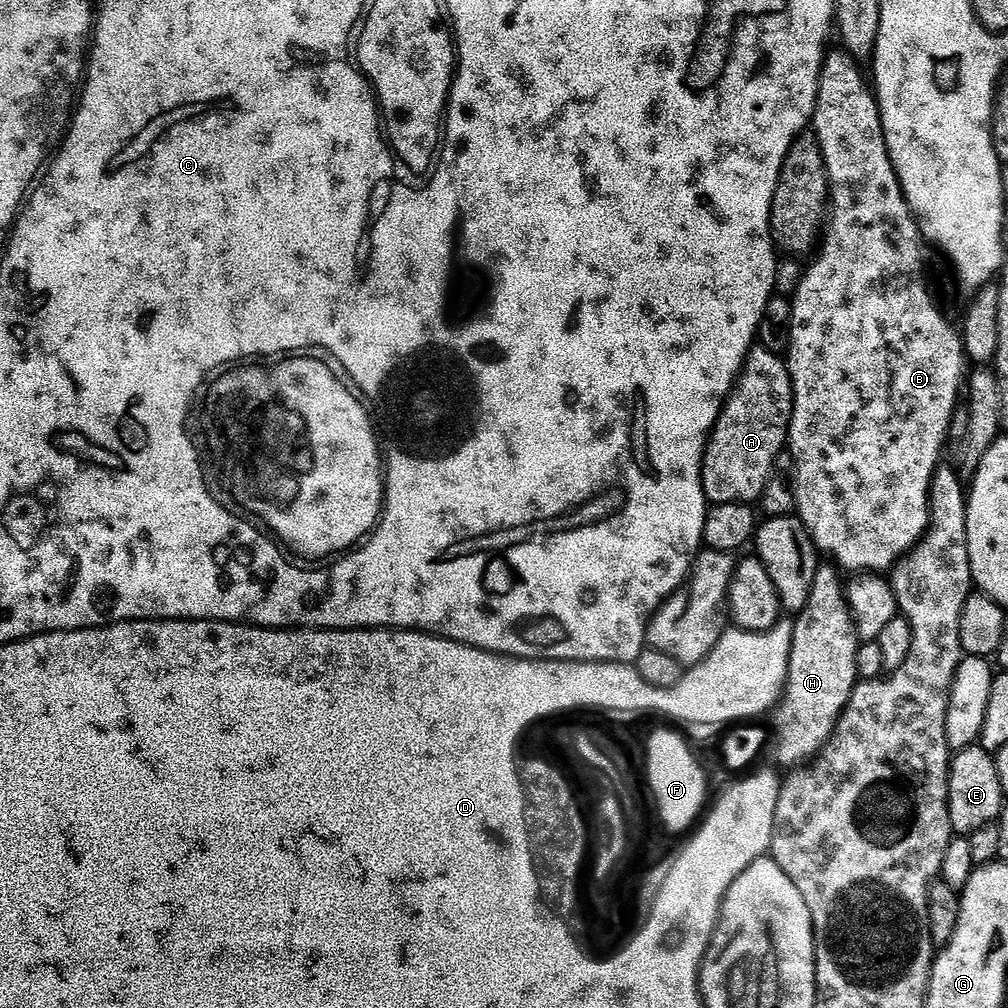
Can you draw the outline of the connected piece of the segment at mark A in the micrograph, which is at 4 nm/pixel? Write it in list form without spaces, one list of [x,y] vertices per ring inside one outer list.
[[[753,346],[744,359],[743,369],[728,399],[724,401],[712,435],[708,437],[708,447],[704,450],[704,465],[700,467],[700,477],[704,483],[704,495],[712,504],[747,504],[759,501],[762,490],[774,475],[772,467],[785,451],[788,443],[788,423],[792,421],[792,376],[787,363],[777,353]]]

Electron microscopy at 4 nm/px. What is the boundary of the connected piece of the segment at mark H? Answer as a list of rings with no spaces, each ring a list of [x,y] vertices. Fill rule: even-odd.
[[[817,567],[816,577],[810,590],[808,605],[798,613],[792,625],[792,649],[788,659],[788,681],[784,683],[783,697],[775,709],[776,716],[776,760],[791,770],[807,765],[815,760],[816,755],[824,748],[824,743],[832,737],[840,715],[856,688],[858,677],[856,674],[856,650],[858,637],[856,628],[852,624],[852,615],[848,609],[848,602],[844,599],[845,585],[840,584],[841,573],[835,567]]]

